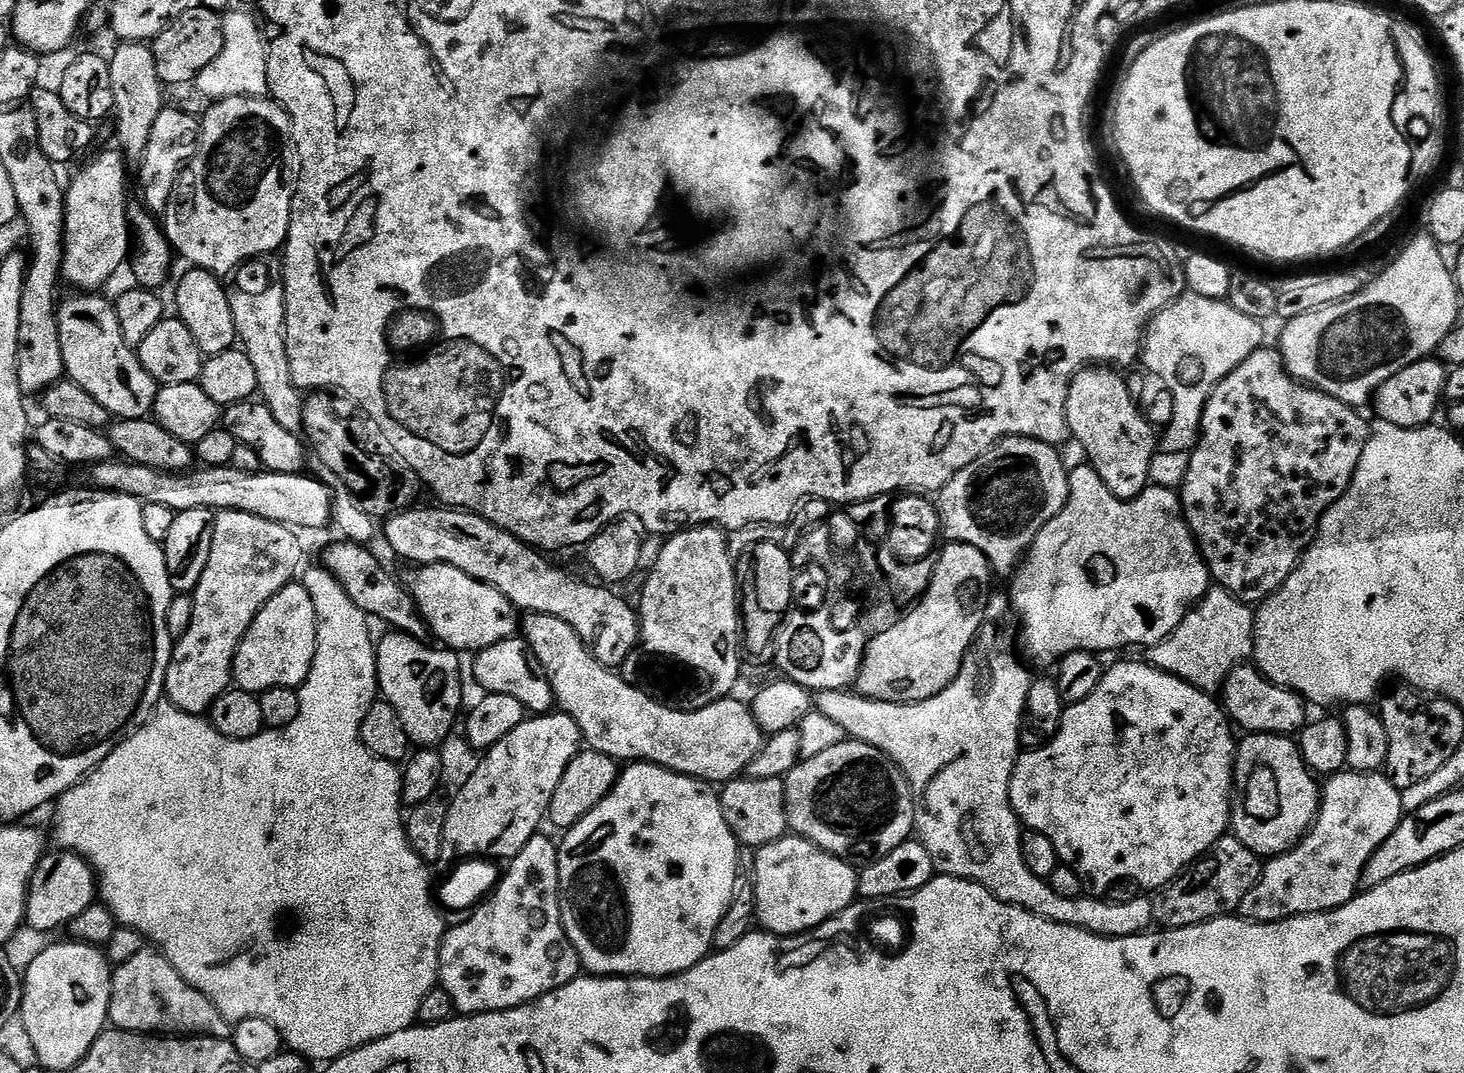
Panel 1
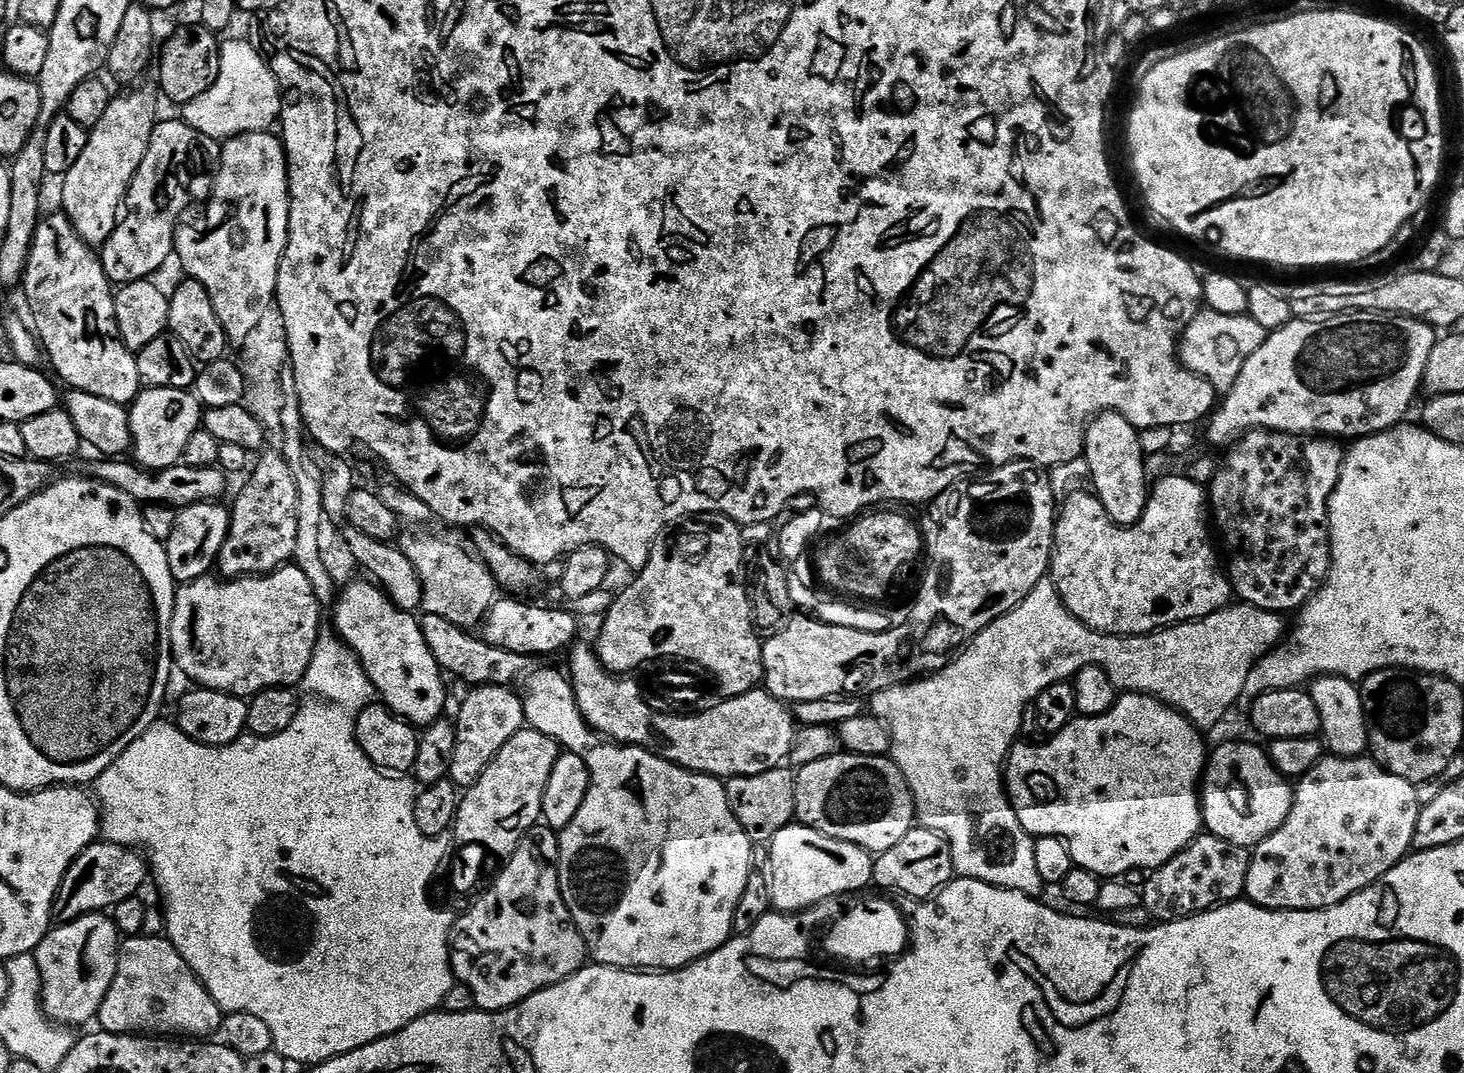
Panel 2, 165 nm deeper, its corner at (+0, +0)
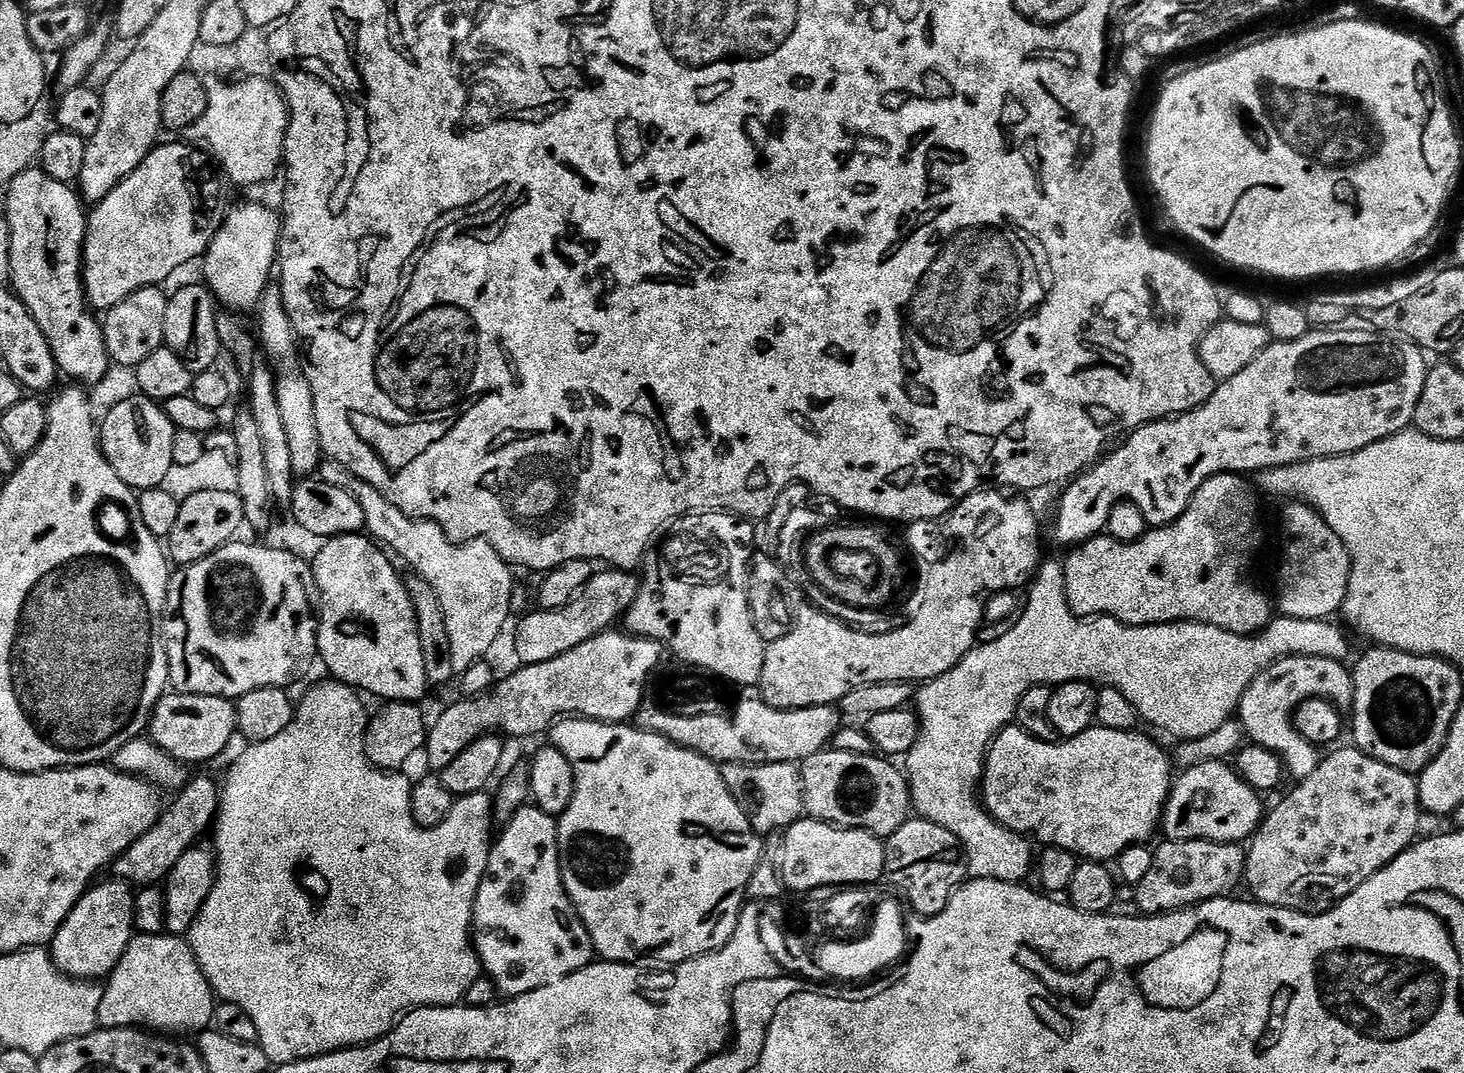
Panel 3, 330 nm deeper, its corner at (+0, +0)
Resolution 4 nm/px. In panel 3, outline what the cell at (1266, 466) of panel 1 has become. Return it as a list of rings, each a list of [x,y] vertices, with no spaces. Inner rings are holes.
[[[1292,503],[1296,504],[1284,508],[1284,561],[1276,568],[1275,607],[1279,615],[1290,618],[1332,620],[1346,602],[1352,573],[1350,550],[1311,504]]]

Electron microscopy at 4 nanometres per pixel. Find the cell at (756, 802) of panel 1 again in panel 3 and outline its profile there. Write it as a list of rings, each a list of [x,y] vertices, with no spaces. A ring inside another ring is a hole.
[[[774,762],[773,764],[725,764],[720,768],[722,778],[734,794],[738,806],[750,818],[754,831],[767,834],[769,832],[784,832],[791,824],[796,824],[805,815],[804,811],[804,779],[800,776],[800,768],[794,764],[783,764]]]

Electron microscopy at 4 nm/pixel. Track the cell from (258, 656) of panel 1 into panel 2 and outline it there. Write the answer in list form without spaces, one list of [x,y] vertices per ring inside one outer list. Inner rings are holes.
[[[295,566],[277,568],[266,576],[242,576],[239,580],[223,580],[209,574],[176,589],[172,615],[172,658],[180,668],[196,680],[197,685],[208,686],[227,668],[240,667],[239,695],[251,698],[267,688],[292,688],[303,680],[312,661],[316,643],[320,641],[320,612],[322,606],[310,586],[310,578]]]

